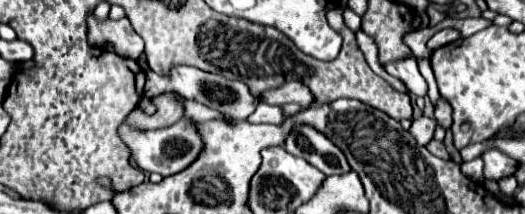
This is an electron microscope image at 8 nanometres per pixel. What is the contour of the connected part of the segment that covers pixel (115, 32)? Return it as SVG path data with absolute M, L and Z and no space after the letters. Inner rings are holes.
M88 17L88 43L90 47L100 47L100 43L114 43L116 45L116 53L123 58L137 60L140 53L144 51L144 39L134 31L134 27L130 25L130 21L126 17L114 21L114 19L104 19L98 21L96 17Z

